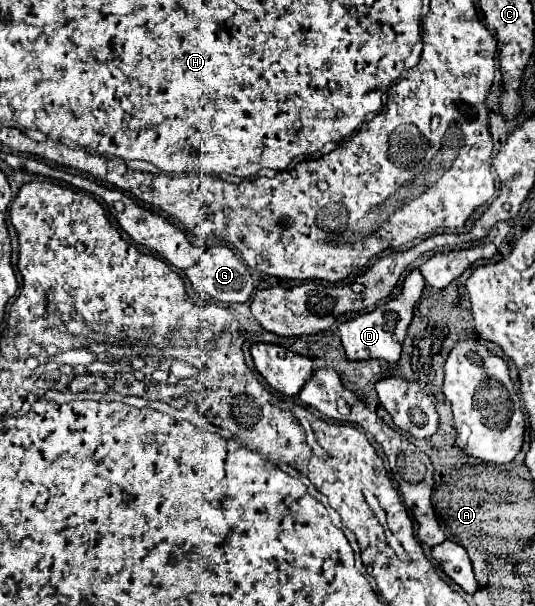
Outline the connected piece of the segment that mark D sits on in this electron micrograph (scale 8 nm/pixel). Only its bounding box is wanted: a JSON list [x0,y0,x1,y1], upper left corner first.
[340,270,424,366]

